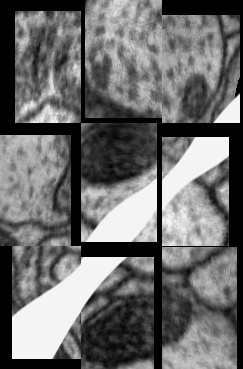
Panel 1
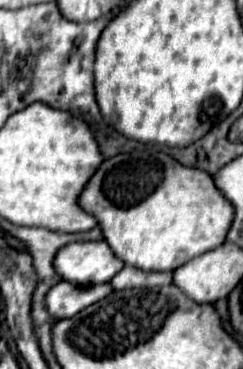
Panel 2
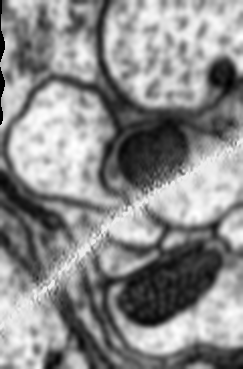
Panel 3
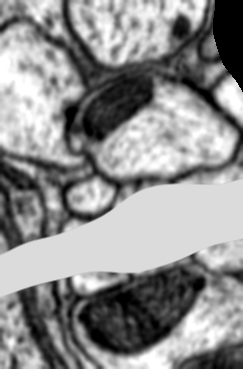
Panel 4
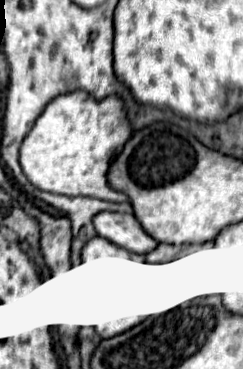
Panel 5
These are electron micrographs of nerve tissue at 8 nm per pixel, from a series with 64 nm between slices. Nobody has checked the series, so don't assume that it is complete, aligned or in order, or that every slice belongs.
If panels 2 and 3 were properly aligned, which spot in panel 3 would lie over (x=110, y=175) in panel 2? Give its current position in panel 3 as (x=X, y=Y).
(x=122, y=149)

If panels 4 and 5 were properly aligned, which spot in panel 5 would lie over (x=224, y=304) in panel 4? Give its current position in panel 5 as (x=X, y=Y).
(x=227, y=355)

